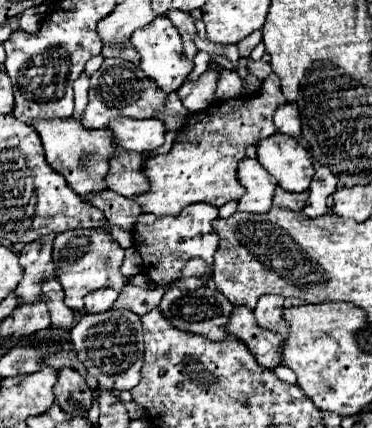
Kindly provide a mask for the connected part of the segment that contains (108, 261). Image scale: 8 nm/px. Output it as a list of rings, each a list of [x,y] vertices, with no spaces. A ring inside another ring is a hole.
[[[108,226],[100,228],[78,228],[78,230],[66,230],[56,236],[54,240],[54,252],[52,258],[56,262],[56,278],[64,288],[64,302],[72,310],[82,310],[82,298],[98,288],[114,288],[116,292],[122,292],[126,286],[126,278],[120,274],[120,264],[124,260],[124,250],[120,244],[112,238],[112,232]],[[76,248],[88,248],[82,256],[74,260]]]

